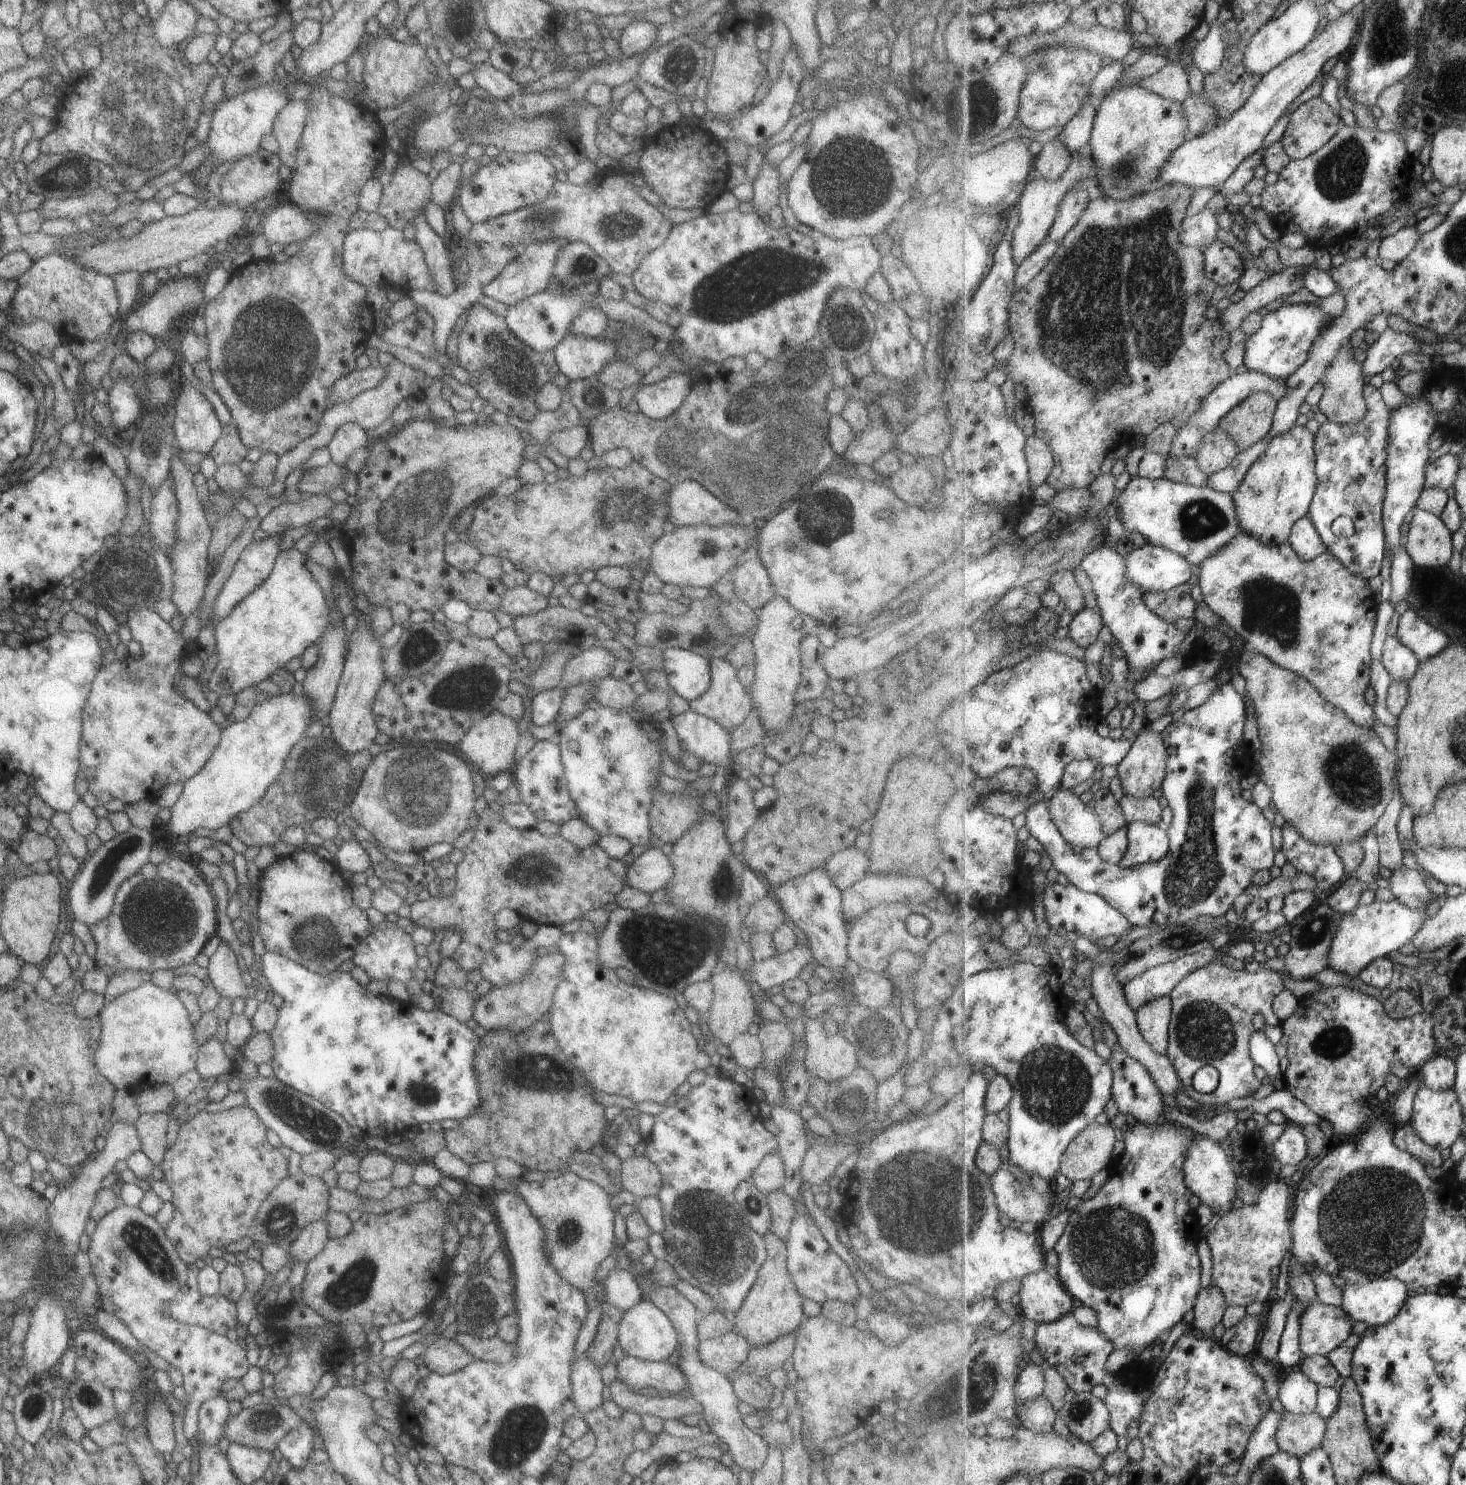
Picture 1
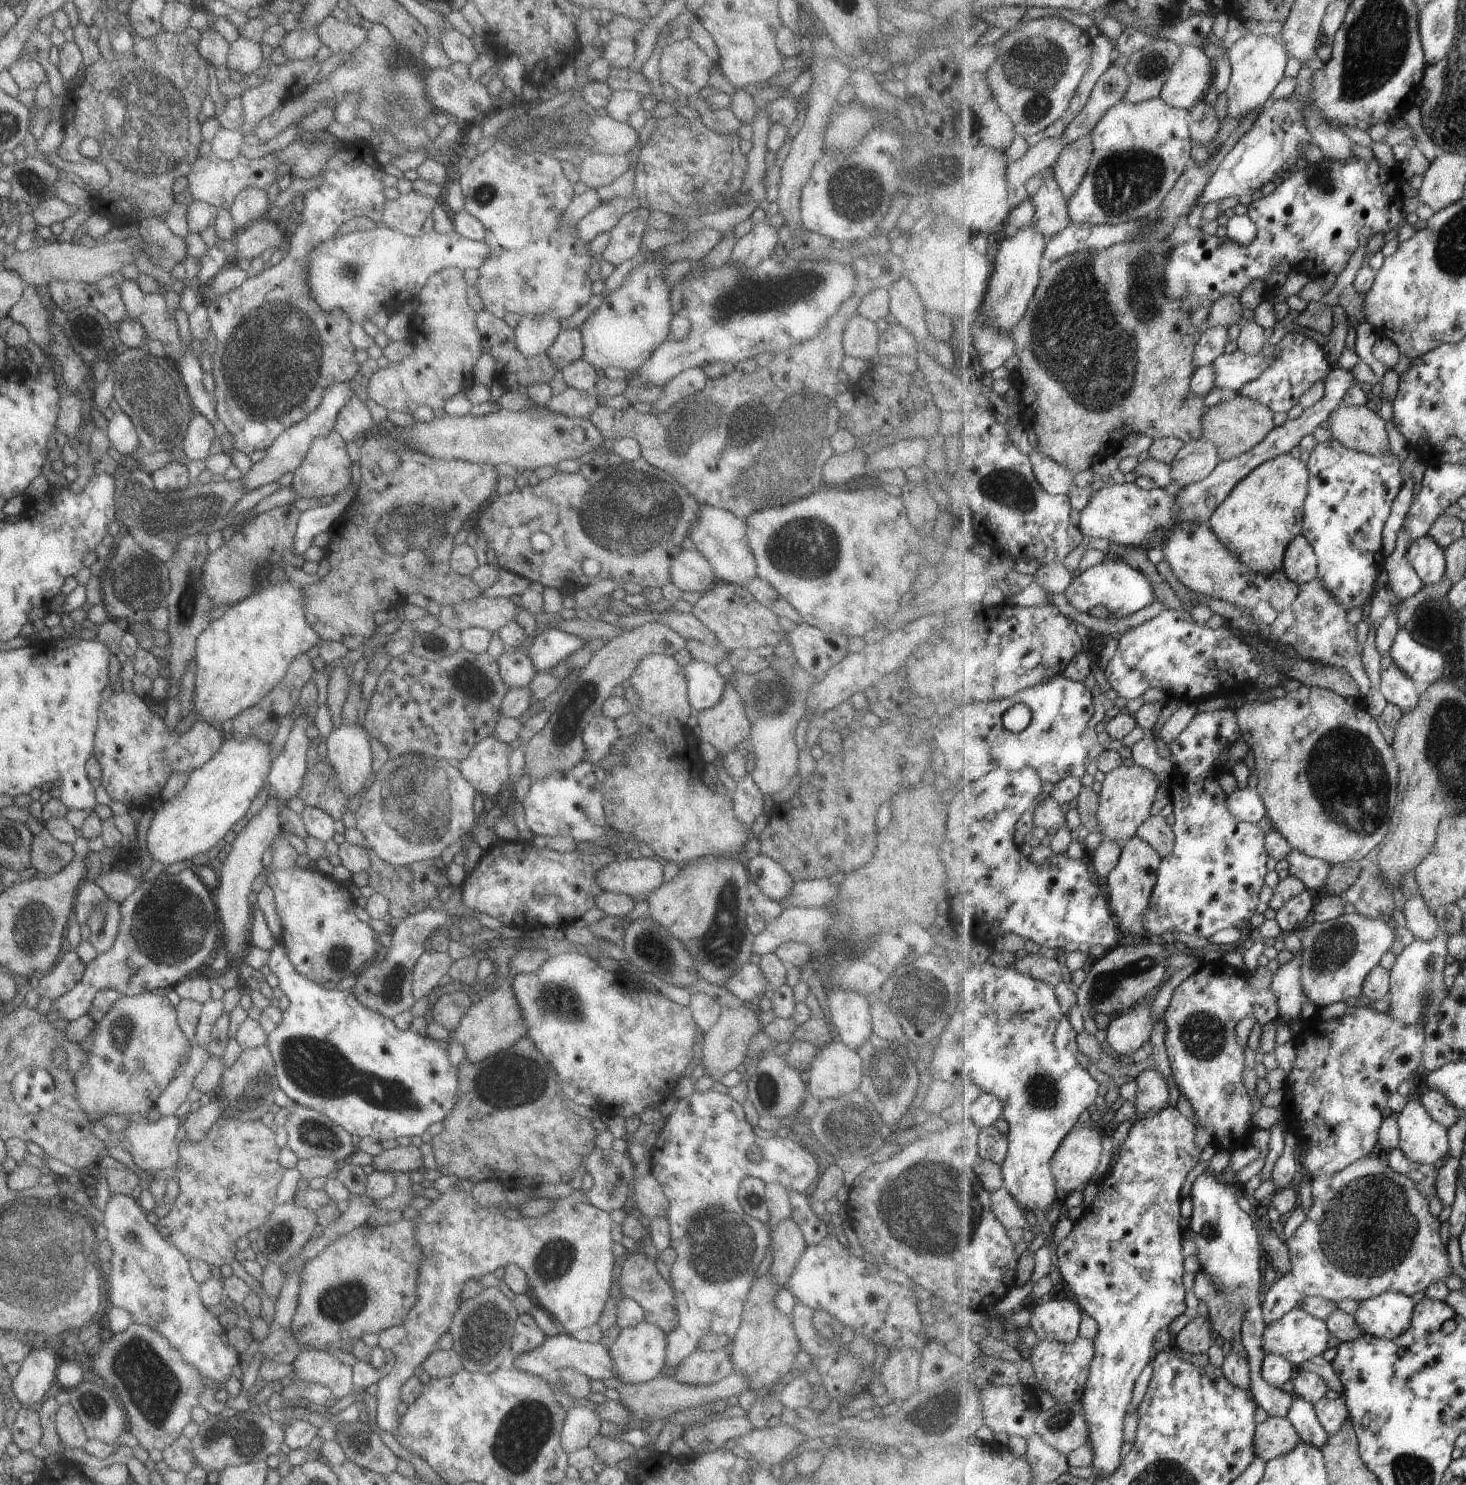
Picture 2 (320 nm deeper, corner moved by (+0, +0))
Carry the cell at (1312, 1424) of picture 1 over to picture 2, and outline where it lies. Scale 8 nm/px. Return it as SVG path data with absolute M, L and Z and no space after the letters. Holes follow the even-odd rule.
M1268 1417L1259 1423L1255 1441L1255 1452L1266 1463L1301 1445L1300 1436L1288 1417Z

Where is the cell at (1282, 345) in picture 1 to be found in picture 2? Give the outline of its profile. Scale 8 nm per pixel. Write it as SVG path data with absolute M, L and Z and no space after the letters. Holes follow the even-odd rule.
M1274 349L1276 352L1271 356L1271 360L1267 360L1262 354L1248 355L1239 350L1229 354L1224 353L1213 364L1217 373L1215 388L1238 394L1245 384L1255 380L1279 359L1282 349Z

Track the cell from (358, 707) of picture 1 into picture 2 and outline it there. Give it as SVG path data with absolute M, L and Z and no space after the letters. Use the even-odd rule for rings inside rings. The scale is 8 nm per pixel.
M340 722L326 736L324 742L326 758L339 790L347 798L359 794L371 772L369 738L364 727Z

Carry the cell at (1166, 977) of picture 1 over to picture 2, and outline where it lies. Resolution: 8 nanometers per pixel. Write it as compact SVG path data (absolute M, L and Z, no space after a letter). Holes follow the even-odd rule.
M1139 1002L1129 1011L1112 1019L1106 1028L1105 1046L1113 1050L1117 1056L1133 1056L1153 1034L1152 1003Z

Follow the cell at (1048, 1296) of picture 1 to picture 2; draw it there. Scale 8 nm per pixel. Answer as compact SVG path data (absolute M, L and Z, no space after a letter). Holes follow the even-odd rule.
M1049 1296L1040 1301L1032 1301L1030 1309L1032 1315L1029 1326L1039 1340L1072 1343L1080 1336L1085 1312L1075 1302Z

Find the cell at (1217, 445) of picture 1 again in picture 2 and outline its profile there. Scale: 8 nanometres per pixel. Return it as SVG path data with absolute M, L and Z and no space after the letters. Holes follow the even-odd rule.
M1205 438L1192 440L1179 451L1172 468L1172 480L1187 487L1190 484L1206 479L1221 462L1218 448L1214 442Z

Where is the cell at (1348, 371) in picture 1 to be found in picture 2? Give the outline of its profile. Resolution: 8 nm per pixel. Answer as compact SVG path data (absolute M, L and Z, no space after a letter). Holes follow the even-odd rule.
M1366 405L1339 407L1328 418L1328 423L1333 438L1347 448L1374 457L1384 457L1391 450L1385 420Z

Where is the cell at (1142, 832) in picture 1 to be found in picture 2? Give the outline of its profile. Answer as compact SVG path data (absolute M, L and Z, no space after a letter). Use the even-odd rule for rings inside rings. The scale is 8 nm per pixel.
M1135 836L1124 844L1118 865L1106 878L1110 909L1118 922L1118 928L1128 941L1149 937L1145 920L1150 898L1158 881L1162 859L1152 844L1145 842L1139 836Z

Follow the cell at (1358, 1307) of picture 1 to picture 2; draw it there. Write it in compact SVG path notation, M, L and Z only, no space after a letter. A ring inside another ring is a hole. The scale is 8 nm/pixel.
M1387 1291L1360 1302L1354 1316L1365 1334L1390 1341L1412 1326L1415 1308L1416 1304L1410 1296Z

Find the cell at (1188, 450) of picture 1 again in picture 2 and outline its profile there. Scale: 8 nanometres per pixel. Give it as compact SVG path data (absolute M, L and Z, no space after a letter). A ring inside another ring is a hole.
M1288 332L1276 345L1282 349L1282 355L1268 369L1263 371L1255 380L1241 388L1241 394L1260 401L1261 404L1273 409L1273 412L1289 412L1300 404L1300 400L1308 390L1320 380L1327 378L1333 367L1329 364L1323 346L1303 334Z

